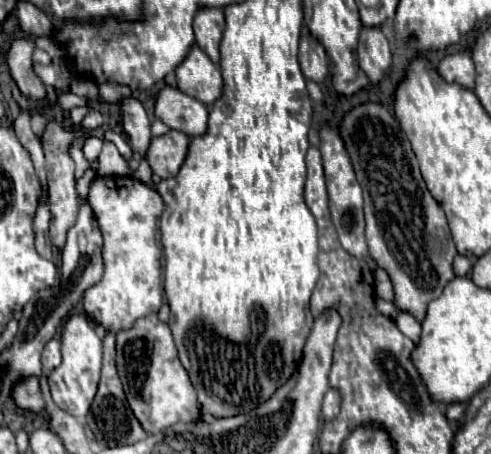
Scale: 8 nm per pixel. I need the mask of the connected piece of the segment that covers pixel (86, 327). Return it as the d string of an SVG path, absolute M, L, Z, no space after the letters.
M78 314L70 316L62 330L62 364L54 368L48 376L54 402L72 416L86 416L96 396L100 366L102 366L102 340L98 338L98 334L84 316Z

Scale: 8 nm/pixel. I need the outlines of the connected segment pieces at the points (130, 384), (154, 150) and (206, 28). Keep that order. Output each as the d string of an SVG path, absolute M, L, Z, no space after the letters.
M156 314L140 318L130 330L116 334L116 368L124 384L126 400L146 432L156 434L176 422L198 420L196 390L178 360L168 324L160 322Z
M170 130L168 134L154 138L148 148L148 162L152 172L160 178L172 178L180 170L186 160L190 146L190 138L178 130Z
M202 8L194 18L196 44L204 48L208 58L218 66L220 64L220 40L224 34L224 10L220 8Z

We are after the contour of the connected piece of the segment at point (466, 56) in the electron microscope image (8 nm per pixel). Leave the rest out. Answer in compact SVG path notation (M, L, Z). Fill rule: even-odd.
M458 52L458 54L448 54L442 58L438 64L438 72L444 80L448 82L458 82L466 88L474 88L474 62L470 52Z

